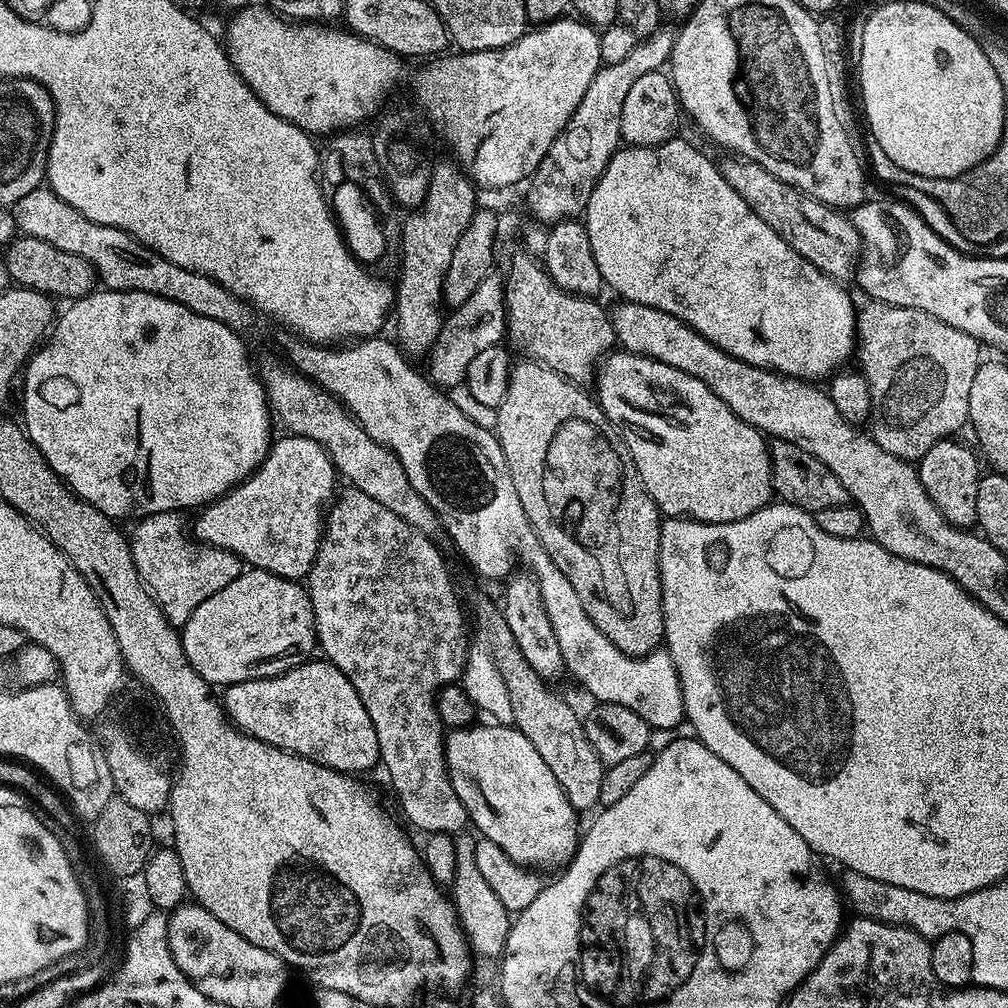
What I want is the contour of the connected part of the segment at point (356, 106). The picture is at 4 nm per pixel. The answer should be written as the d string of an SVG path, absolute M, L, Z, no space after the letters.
M245 6L239 9L228 24L228 33L222 36L232 71L244 79L248 89L274 115L289 120L316 138L363 125L360 124L363 120L371 121L381 111L384 95L399 82L404 72L401 57L343 27L336 28L340 26L329 26L324 22L289 22L268 8Z

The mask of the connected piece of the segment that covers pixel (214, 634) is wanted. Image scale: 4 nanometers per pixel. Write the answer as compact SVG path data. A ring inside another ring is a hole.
M261 568L242 571L228 586L206 598L185 622L180 632L180 641L190 666L205 682L213 686L280 676L305 663L318 644L314 610L307 587L303 583L270 574Z

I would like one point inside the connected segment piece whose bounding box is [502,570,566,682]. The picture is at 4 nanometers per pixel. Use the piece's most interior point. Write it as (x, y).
(524, 612)

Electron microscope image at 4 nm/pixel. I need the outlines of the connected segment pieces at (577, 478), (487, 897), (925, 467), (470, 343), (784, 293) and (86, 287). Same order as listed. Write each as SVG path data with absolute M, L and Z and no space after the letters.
M531 358L525 359L525 364L517 363L508 374L508 385L506 386L506 396L502 398L499 408L496 409L496 441L502 446L502 454L506 454L506 466L510 466L510 478L514 478L514 490L518 494L518 502L538 538L538 542L546 550L550 562L566 574L570 586L578 594L582 602L582 610L590 614L590 622L622 650L622 654L627 656L645 656L657 651L664 642L664 615L662 614L662 586L660 585L660 525L662 523L662 513L656 507L651 498L651 494L642 486L642 478L634 466L634 458L622 439L619 431L606 418L606 414L595 403L591 395L584 393L583 387L577 386L562 374L547 368Z
M468 830L457 833L453 837L455 878L450 885L450 898L455 906L457 920L460 921L461 931L467 937L469 948L473 952L473 977L488 982L491 979L493 981L499 973L512 916L499 901L494 890L487 885L486 878L479 873L474 855L477 850L477 839L477 835Z
M956 438L939 440L918 462L920 481L926 494L942 510L942 518L955 528L971 529L978 521L978 486L982 469L976 456Z
M490 274L462 302L462 306L451 309L447 313L444 325L440 327L440 333L432 346L431 352L427 353L428 370L426 376L428 380L440 390L451 390L461 383L464 375L468 372L470 362L482 354L490 346L500 344L506 336L506 313L504 310L504 286L501 277Z
M673 138L662 142L659 146L621 146L610 158L606 170L600 175L600 181L594 186L594 194L590 194L590 202L582 213L582 222L588 228L590 238L590 250L594 250L594 262L598 262L598 270L602 274L605 285L620 295L621 301L630 304L641 304L658 310L666 310L666 314L674 314L682 322L686 322L702 338L706 338L714 346L718 346L726 354L738 358L742 362L750 362L750 366L768 368L771 372L781 372L783 376L792 376L795 380L807 380L820 382L831 377L837 370L843 369L848 359L853 359L858 348L858 335L856 333L857 309L852 309L852 300L843 283L839 280L831 280L818 266L806 262L802 254L795 252L792 247L726 182L726 178L720 173L719 167L704 152L699 152L692 144L687 144L681 138Z
M20 234L11 244L7 245L5 252L8 253L3 253L2 259L6 262L8 279L13 285L33 288L46 293L47 296L59 298L61 301L64 299L64 302L80 300L82 297L97 291L98 277L92 263L86 258L78 258L78 254L66 254L66 250L58 250L58 246L50 246L50 242L42 242L33 236Z

